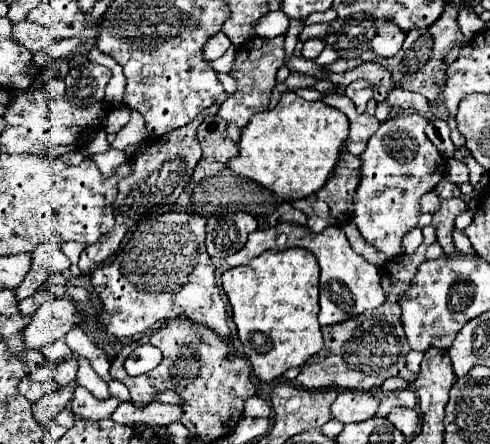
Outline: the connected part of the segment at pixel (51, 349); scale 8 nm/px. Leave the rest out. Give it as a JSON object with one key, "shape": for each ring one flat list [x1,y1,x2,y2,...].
{"shape":[[61,338,61,340,55,340,55,342,51,342,51,344,47,344,43,352,45,352,47,360,51,360,51,362,59,362,59,360,63,360,63,358,67,358,67,356,71,354,71,350,69,350,69,346,65,344,63,338]]}

